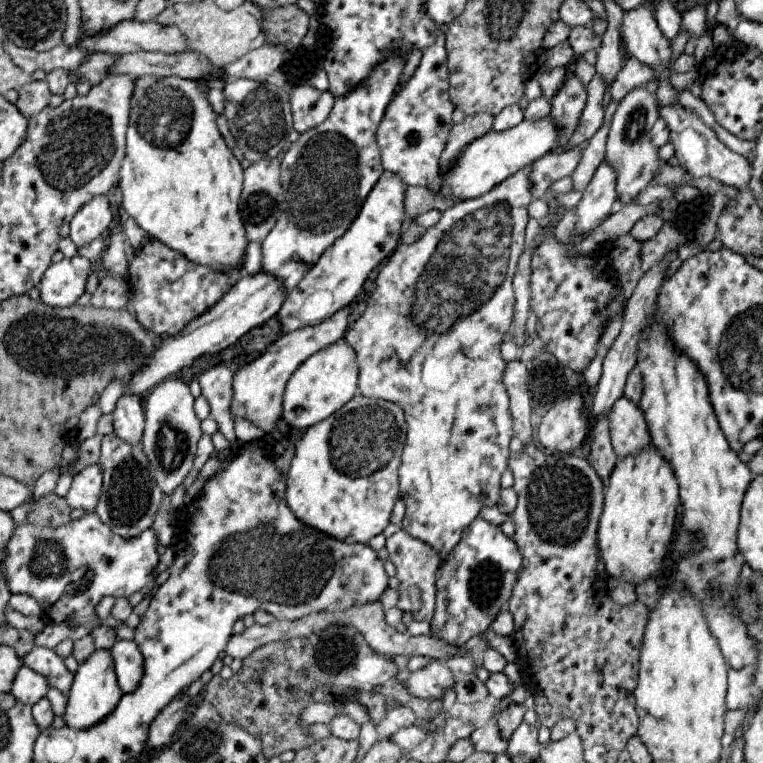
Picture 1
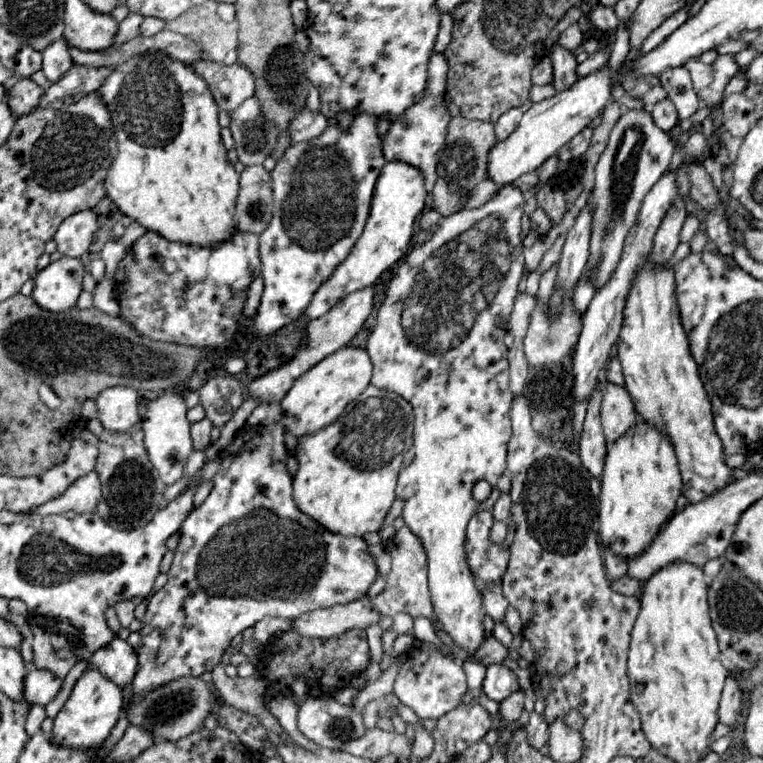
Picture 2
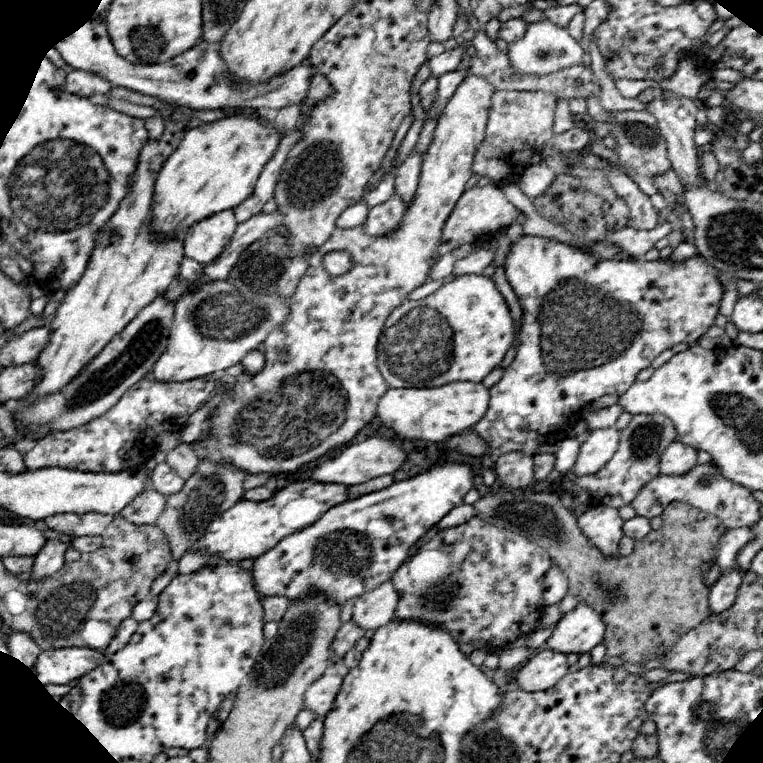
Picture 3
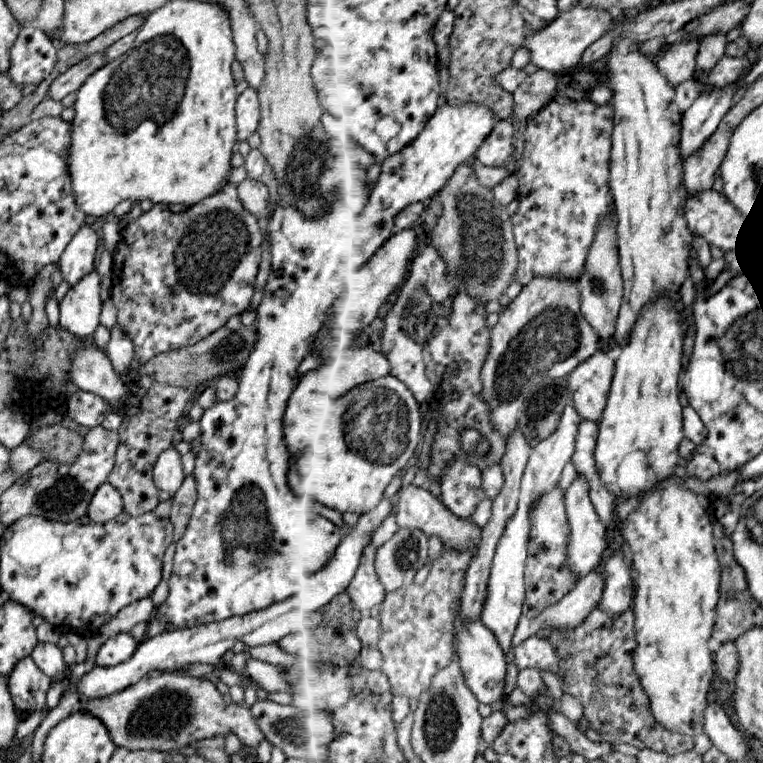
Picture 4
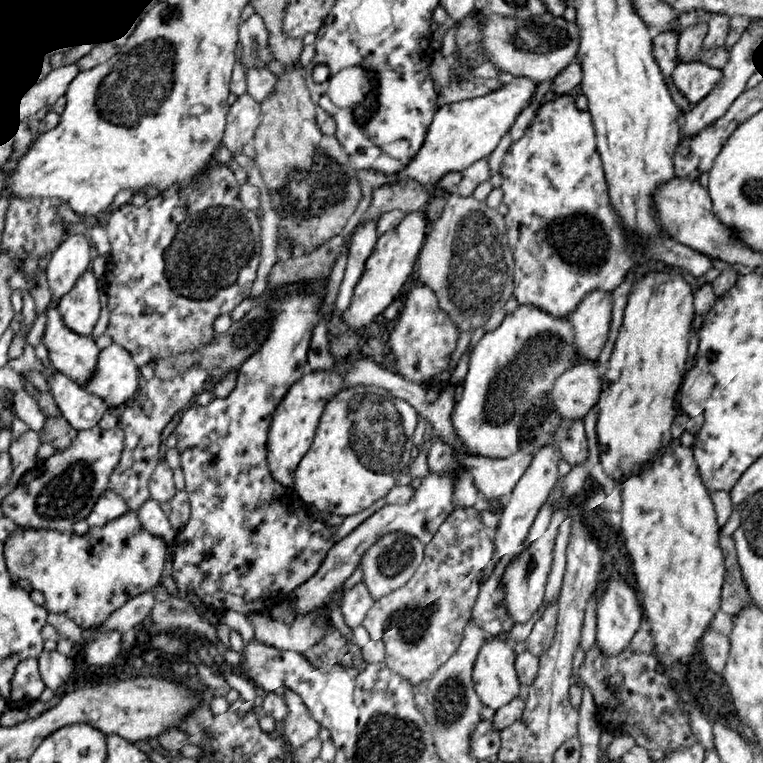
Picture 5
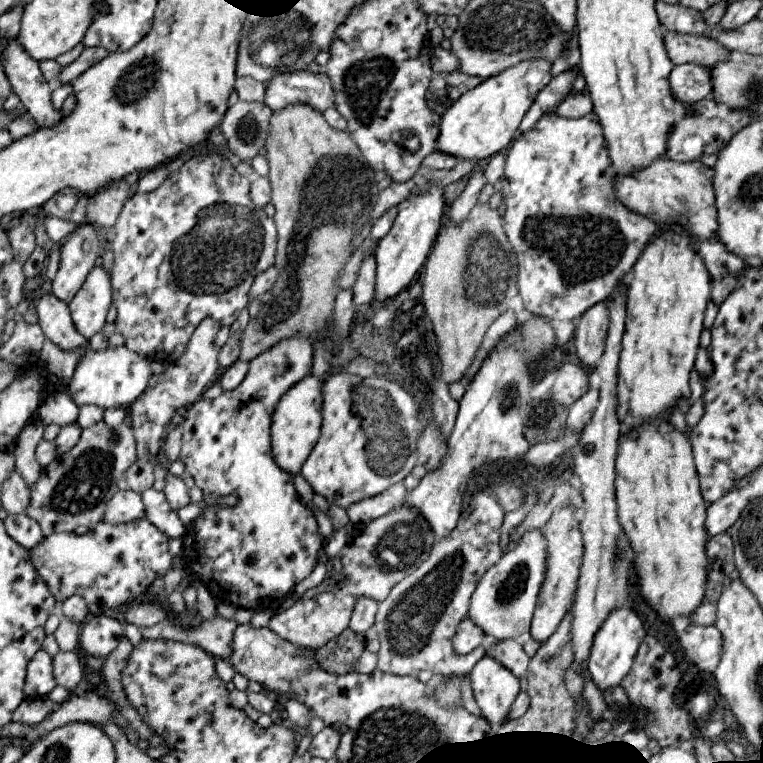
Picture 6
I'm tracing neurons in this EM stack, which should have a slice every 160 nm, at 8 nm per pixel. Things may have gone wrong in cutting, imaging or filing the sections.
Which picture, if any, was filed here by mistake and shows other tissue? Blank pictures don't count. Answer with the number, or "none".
none

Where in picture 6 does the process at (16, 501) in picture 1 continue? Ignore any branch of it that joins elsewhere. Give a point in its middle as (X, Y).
(72, 493)

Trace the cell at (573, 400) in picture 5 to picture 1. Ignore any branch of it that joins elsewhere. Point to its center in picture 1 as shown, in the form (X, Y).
(628, 430)

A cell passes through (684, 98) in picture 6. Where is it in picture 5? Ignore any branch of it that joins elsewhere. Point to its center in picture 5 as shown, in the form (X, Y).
(694, 79)

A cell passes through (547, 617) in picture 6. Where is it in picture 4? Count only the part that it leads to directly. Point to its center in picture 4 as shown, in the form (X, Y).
(535, 652)

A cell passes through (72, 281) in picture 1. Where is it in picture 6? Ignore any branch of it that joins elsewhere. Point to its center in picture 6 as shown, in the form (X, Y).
(89, 309)

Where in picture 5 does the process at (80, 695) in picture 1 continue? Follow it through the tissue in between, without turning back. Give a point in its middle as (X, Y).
(69, 757)

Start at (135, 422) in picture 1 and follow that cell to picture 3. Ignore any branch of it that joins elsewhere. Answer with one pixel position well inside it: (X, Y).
(604, 527)

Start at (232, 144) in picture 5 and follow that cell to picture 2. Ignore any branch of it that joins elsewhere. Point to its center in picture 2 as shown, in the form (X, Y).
(228, 85)

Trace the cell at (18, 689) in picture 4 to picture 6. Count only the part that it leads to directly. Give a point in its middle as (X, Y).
(40, 677)

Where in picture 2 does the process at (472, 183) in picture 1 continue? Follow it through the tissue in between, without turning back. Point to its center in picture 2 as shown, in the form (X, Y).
(547, 126)

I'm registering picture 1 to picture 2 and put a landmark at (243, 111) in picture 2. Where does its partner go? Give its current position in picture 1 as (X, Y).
(254, 107)

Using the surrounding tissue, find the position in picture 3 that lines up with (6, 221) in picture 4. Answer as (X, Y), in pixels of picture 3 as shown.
(587, 737)

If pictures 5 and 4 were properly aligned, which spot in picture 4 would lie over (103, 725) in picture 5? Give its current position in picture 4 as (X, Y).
(109, 726)

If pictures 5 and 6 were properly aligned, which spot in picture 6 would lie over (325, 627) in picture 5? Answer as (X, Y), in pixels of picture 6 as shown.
(331, 623)

